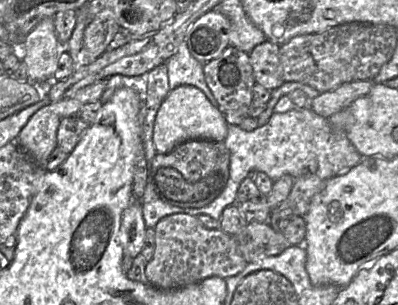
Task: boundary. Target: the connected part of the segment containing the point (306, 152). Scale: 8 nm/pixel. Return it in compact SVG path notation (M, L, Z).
M310 106L297 108L285 113L273 113L266 124L253 131L244 131L237 125L228 125L228 133L224 140L230 152L229 179L223 191L209 204L203 207L178 207L161 200L149 182L148 165L157 154L153 144L153 126L144 125L143 146L147 160L147 183L141 198L142 212L147 228L154 228L163 217L186 213L197 217L206 214L220 221L224 209L237 202L237 190L240 183L255 172L266 173L272 181L283 175L296 178L304 172L311 172L326 181L337 175L346 173L362 161L355 147L349 143L344 132L335 130L327 118L317 115Z

